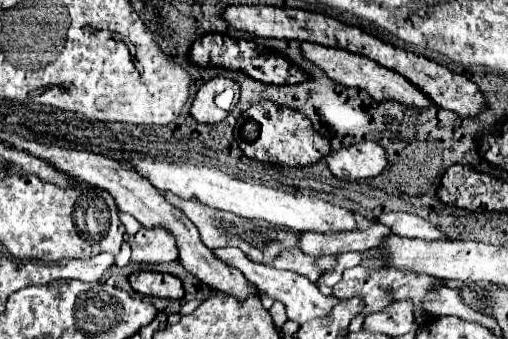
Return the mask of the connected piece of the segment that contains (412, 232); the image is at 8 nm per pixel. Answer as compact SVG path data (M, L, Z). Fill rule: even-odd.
M390 212L382 214L378 222L384 222L386 226L392 226L392 232L398 236L408 236L408 238L424 238L424 240L440 240L444 238L444 232L426 222L424 218L408 212Z

